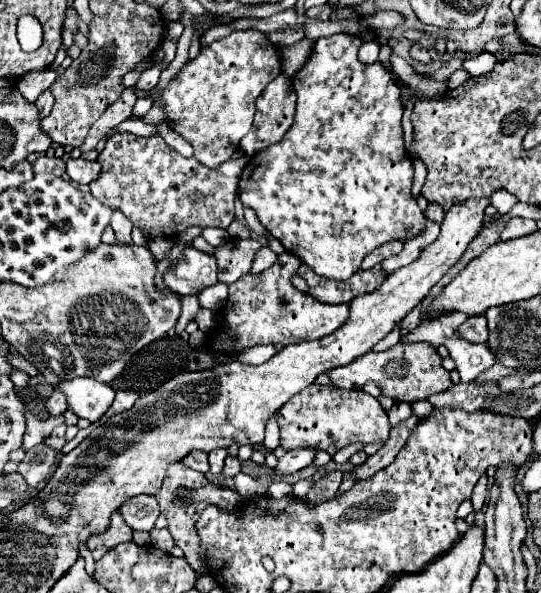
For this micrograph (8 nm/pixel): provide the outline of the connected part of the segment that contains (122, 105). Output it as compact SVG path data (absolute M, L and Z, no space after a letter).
M125 88L123 94L117 98L117 102L115 102L113 106L109 106L109 108L105 110L105 114L93 124L93 128L89 130L85 142L81 144L81 150L83 150L83 152L95 150L97 144L99 144L99 140L105 138L111 128L115 128L117 124L121 124L121 122L125 122L127 118L131 118L133 104L135 104L133 88Z

